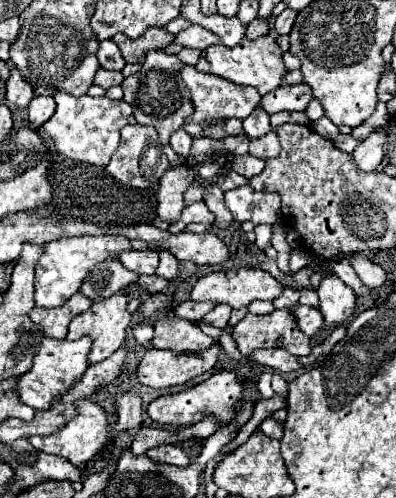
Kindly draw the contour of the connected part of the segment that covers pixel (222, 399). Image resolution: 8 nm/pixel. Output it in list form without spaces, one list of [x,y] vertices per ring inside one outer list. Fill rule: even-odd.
[[[221,370],[221,372],[215,372],[211,378],[207,378],[205,382],[199,382],[183,392],[159,396],[157,400],[153,400],[147,406],[147,414],[151,416],[153,422],[175,424],[175,426],[197,424],[199,420],[203,420],[205,414],[219,414],[221,424],[227,424],[237,414],[237,410],[241,406],[241,384],[243,382],[233,372]]]

